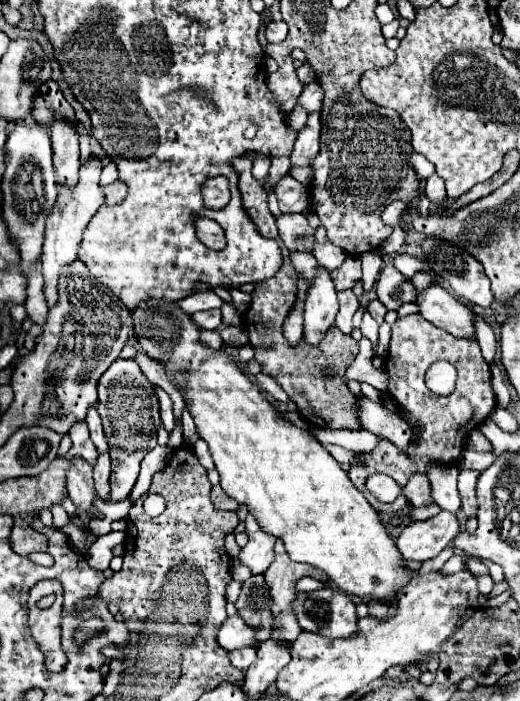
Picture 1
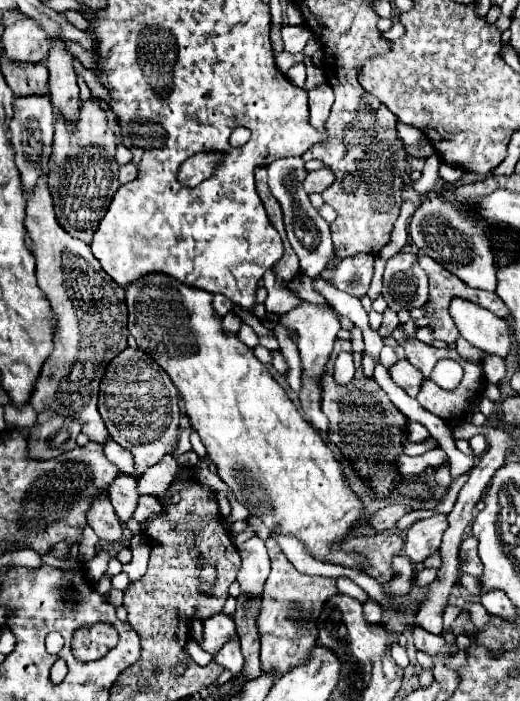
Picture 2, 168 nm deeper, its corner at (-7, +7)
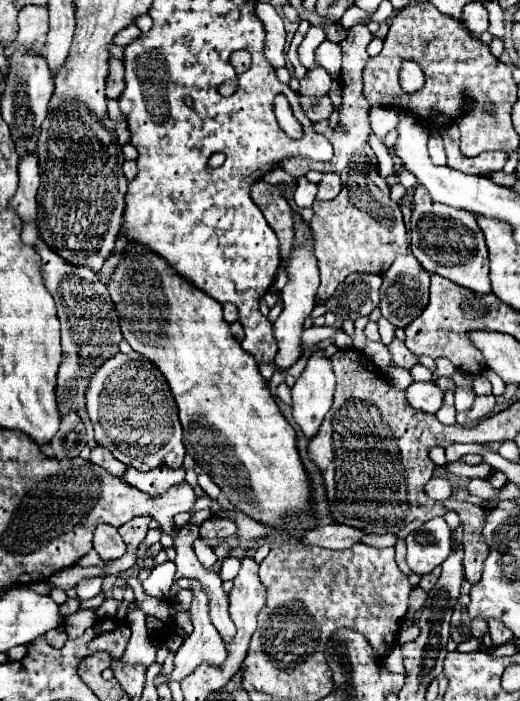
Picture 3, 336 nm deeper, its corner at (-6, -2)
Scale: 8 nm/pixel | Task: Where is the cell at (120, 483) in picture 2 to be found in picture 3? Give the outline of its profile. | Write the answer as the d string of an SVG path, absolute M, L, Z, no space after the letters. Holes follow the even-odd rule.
M149 516L137 517L119 529L119 535L123 537L129 553L135 553L139 549L139 545L145 541L150 521L151 517Z

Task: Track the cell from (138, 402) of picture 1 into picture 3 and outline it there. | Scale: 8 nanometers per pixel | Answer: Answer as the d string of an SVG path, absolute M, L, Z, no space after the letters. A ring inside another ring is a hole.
M125 353L113 355L91 375L85 391L85 399L87 399L89 417L95 427L95 441L107 447L115 459L137 471L151 471L161 465L179 469L183 465L185 445L183 445L183 429L177 417L177 405L163 373L151 361L133 359L131 355Z

